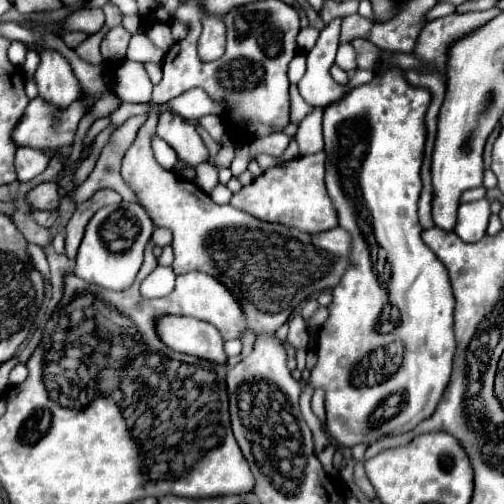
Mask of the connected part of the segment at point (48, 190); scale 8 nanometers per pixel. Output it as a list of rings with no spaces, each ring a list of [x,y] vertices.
[[[54,181],[40,183],[38,187],[30,189],[26,195],[26,201],[32,211],[54,211],[60,205],[58,185]]]

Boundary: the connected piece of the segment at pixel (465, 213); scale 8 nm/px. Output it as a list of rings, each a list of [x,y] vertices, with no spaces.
[[[486,199],[474,203],[460,203],[458,219],[456,219],[456,233],[466,243],[476,243],[486,235],[490,217],[490,205]]]

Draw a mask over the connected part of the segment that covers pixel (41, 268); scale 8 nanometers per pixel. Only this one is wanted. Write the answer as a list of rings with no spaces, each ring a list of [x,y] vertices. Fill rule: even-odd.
[[[29,243],[28,250],[31,254],[31,261],[34,267],[36,267],[36,269],[43,275],[44,278],[46,277],[45,279],[47,281],[50,281],[50,271],[43,249],[36,244]]]

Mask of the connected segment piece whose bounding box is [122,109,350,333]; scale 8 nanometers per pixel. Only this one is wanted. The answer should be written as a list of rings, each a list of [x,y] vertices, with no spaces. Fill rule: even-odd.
[[[160,109],[148,113],[148,121],[140,127],[136,141],[122,159],[126,185],[136,193],[138,203],[146,209],[152,223],[172,231],[174,273],[208,273],[232,291],[242,307],[248,329],[254,333],[274,333],[286,323],[298,303],[340,281],[342,271],[348,267],[350,233],[342,227],[334,227],[310,235],[282,223],[260,221],[232,205],[214,203],[192,181],[184,181],[184,177],[156,163],[150,137],[156,131],[158,113]]]

